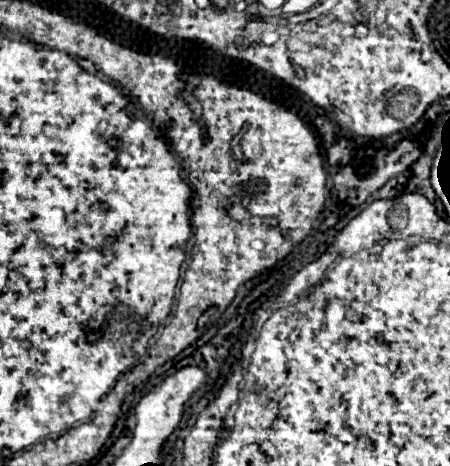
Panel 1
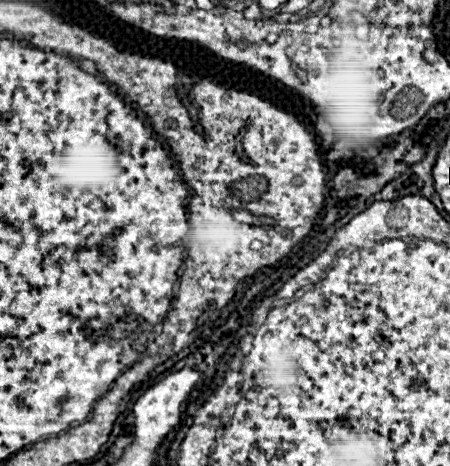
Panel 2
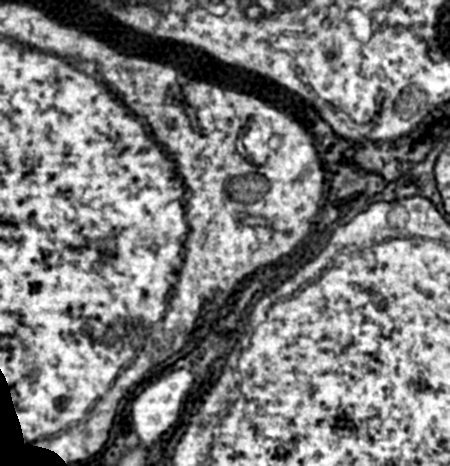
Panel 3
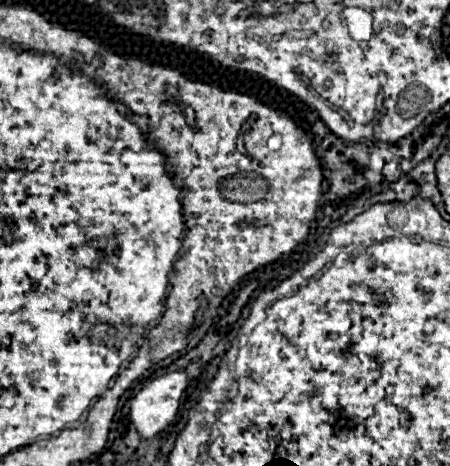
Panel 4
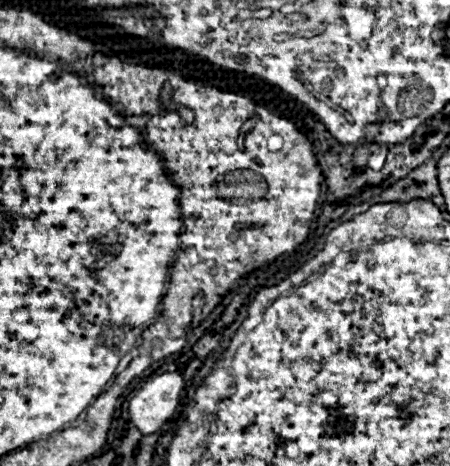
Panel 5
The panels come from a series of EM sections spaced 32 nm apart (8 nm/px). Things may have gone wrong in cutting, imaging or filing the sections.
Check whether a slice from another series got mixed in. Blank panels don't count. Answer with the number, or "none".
none

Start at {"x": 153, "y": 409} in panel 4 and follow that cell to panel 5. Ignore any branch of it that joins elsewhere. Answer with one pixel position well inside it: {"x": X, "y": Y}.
{"x": 159, "y": 400}

